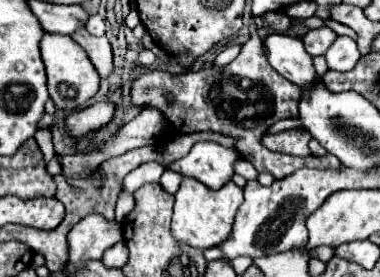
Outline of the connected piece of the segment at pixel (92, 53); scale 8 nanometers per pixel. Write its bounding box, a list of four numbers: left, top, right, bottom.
[71,28,113,78]

